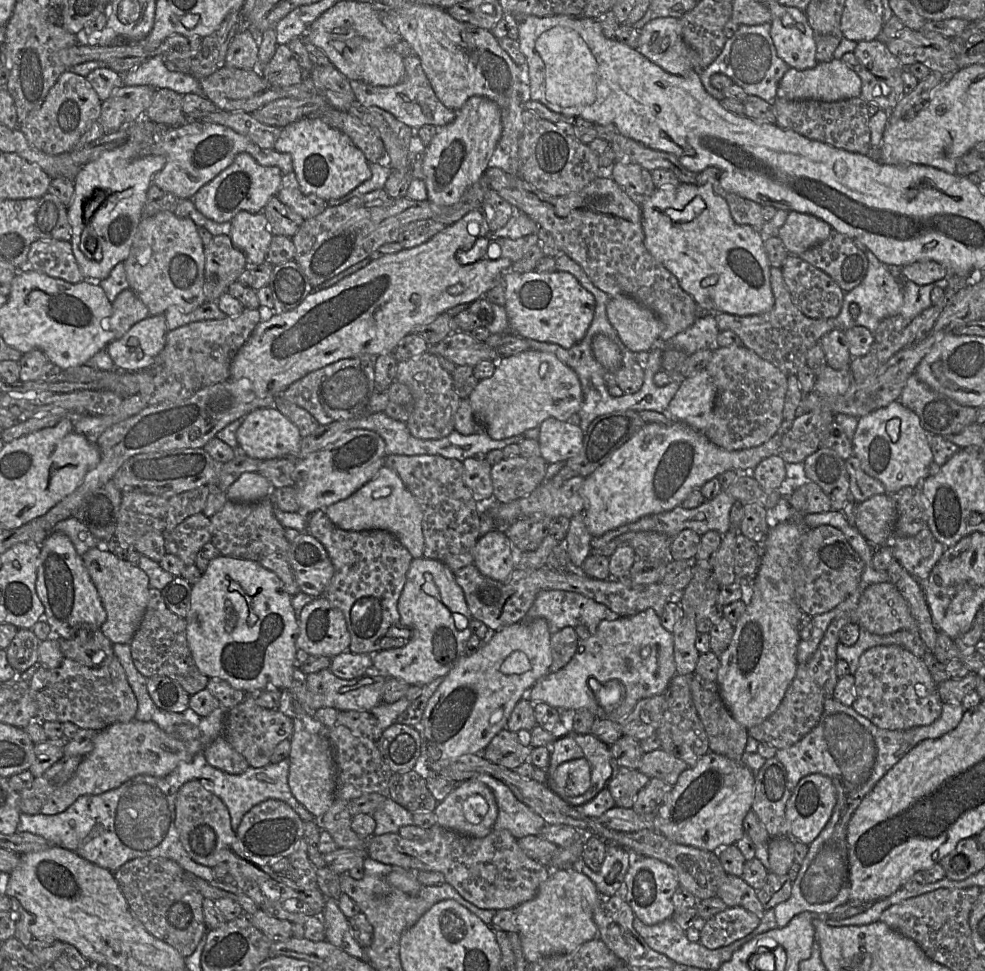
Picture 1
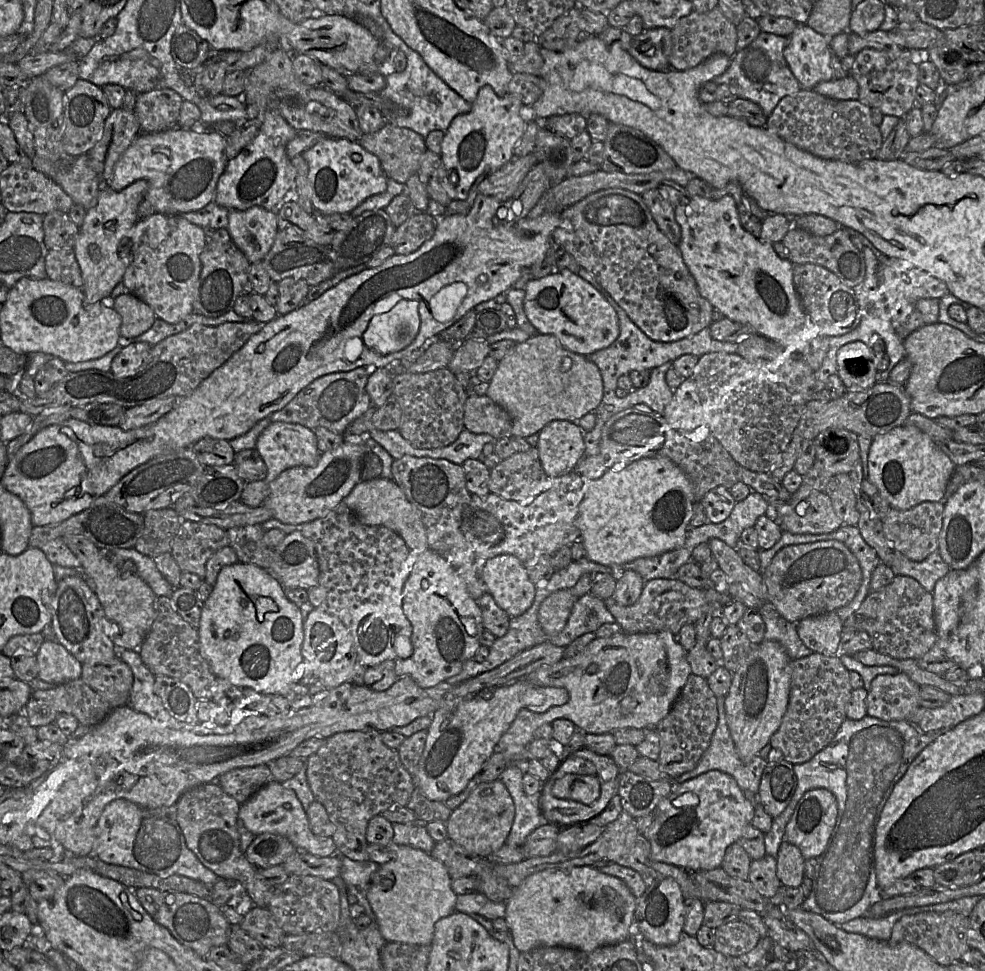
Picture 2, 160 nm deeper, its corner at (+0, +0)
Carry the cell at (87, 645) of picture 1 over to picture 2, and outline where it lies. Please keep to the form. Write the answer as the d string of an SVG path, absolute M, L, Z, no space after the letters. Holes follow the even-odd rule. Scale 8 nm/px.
M120 657L115 658L110 665L82 664L81 678L113 709L128 705L133 673Z

